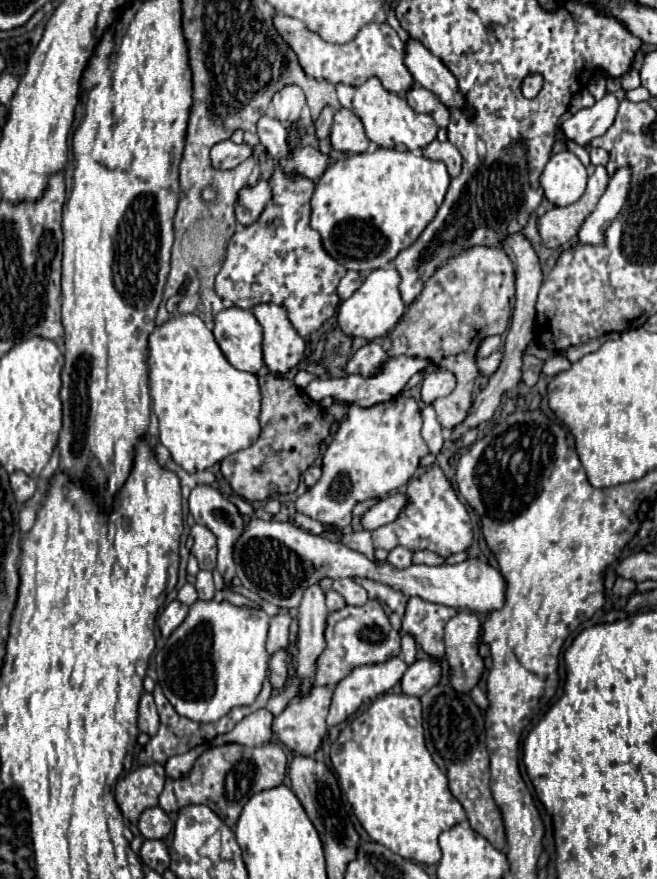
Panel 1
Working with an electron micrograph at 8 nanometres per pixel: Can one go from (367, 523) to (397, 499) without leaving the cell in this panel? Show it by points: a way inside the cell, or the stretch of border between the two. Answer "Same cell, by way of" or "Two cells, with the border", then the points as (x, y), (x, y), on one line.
Same cell, by way of (382, 508)

